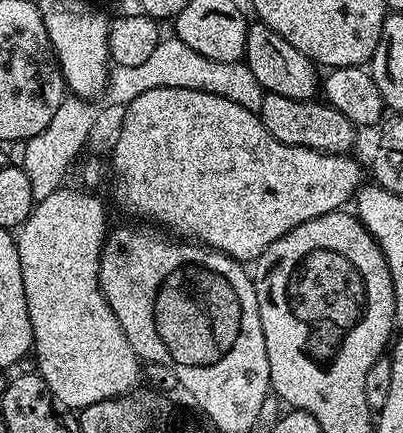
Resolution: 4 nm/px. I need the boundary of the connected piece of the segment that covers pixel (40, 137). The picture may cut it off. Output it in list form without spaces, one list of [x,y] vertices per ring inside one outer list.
[[[67,95],[61,102],[52,120],[44,131],[30,137],[23,143],[20,165],[28,180],[31,181],[35,201],[52,196],[54,191],[63,187],[63,182],[72,162],[85,146],[98,118],[98,110],[87,99],[78,95]]]

